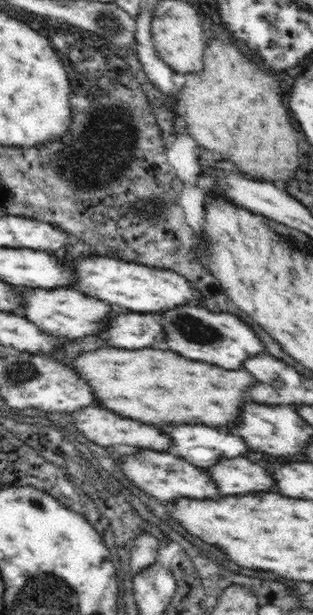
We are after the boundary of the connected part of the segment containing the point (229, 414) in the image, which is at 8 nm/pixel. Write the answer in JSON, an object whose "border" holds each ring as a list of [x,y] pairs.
{"border":[[[97,348],[71,360],[79,378],[87,380],[95,398],[121,416],[145,424],[207,424],[227,426],[239,414],[245,402],[245,388],[251,386],[251,374],[241,370],[223,370],[213,364],[187,360],[171,350],[125,350]]]}

